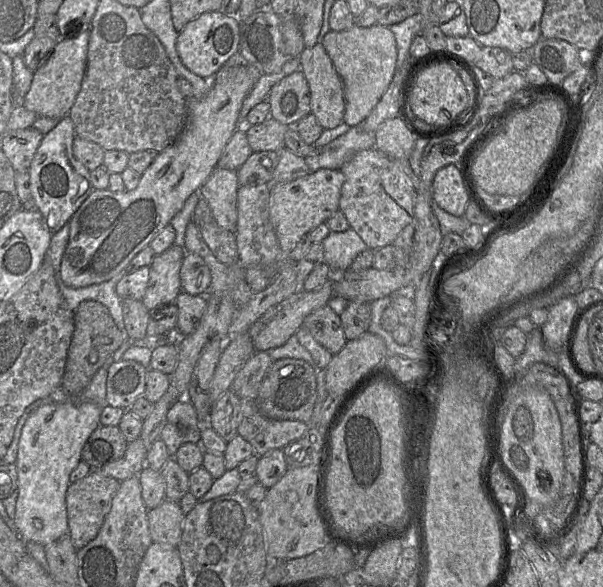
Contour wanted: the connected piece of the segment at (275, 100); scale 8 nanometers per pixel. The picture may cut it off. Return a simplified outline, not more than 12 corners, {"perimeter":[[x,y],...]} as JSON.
{"perimeter":[[297,70],[276,83],[270,117],[289,127],[310,114],[310,90]]}

